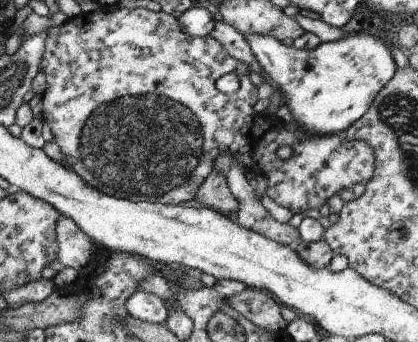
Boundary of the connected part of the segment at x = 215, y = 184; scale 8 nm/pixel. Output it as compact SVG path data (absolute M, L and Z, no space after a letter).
M210 171L198 187L196 201L202 207L207 207L216 213L228 214L238 209L236 199L228 191L226 176L218 171Z

